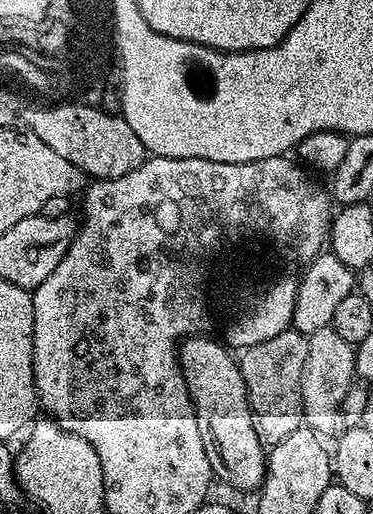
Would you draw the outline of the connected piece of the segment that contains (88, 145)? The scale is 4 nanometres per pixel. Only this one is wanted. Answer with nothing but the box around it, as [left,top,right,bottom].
[24,102,148,180]

